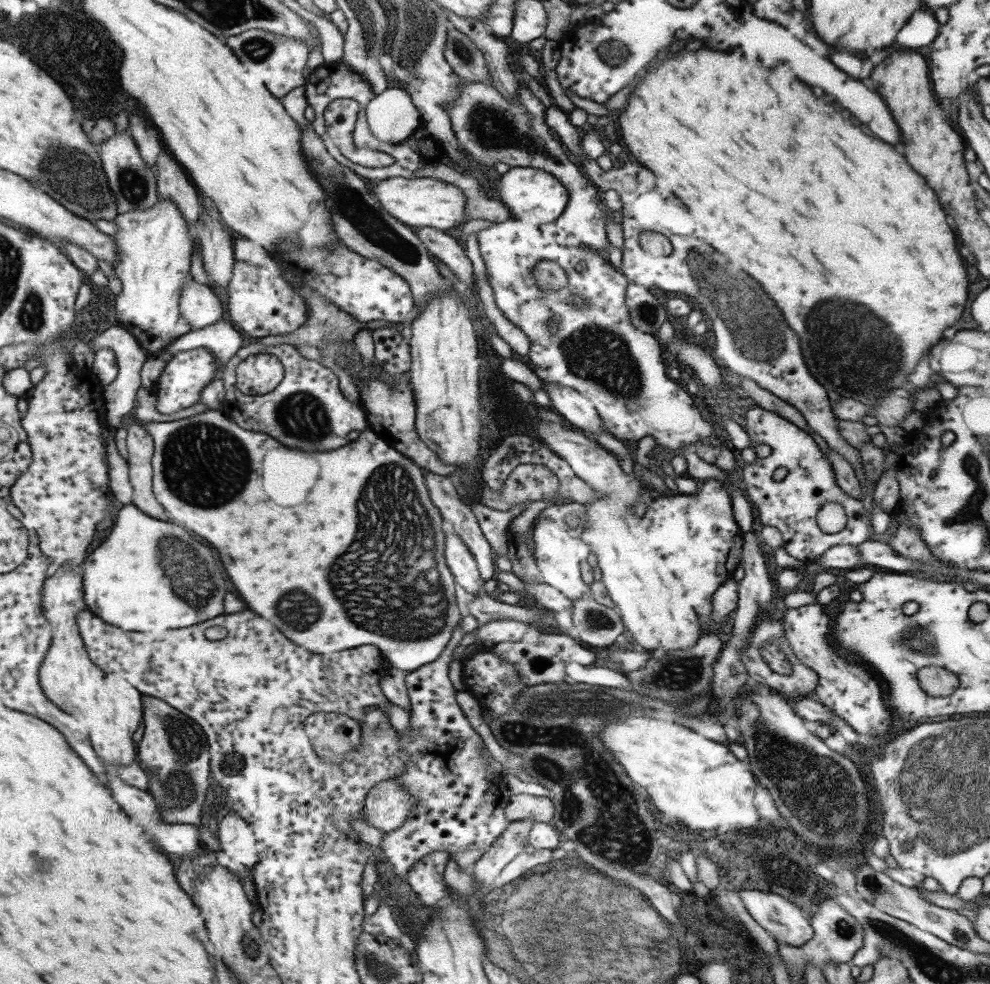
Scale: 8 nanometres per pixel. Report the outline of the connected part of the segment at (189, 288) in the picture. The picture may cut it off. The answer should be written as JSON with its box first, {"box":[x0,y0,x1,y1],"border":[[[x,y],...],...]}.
{"box":[180,279,224,330],"border":[[[192,279],[180,293],[180,315],[190,325],[191,330],[200,330],[222,318],[224,308],[218,293],[208,284],[200,284]]]}

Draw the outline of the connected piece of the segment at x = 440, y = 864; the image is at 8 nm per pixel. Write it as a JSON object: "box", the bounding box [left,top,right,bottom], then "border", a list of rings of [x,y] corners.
{"box":[407,852,450,908],"border":[[[433,852],[419,860],[407,874],[412,892],[424,906],[435,908],[447,898],[448,886],[444,882],[443,874],[450,858],[446,852]]]}

